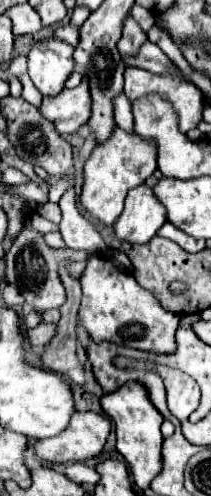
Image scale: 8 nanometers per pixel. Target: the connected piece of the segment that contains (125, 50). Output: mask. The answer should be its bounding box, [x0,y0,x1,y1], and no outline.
[118,16,148,56]

